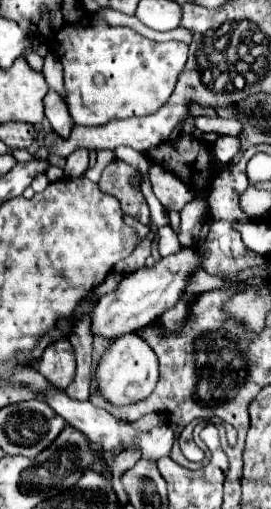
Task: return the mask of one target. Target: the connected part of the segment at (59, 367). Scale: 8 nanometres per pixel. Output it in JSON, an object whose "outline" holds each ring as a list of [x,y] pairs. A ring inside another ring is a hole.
{"outline":[[[52,341],[38,361],[38,371],[46,375],[54,387],[66,389],[74,379],[74,349],[70,347],[70,341]]]}

